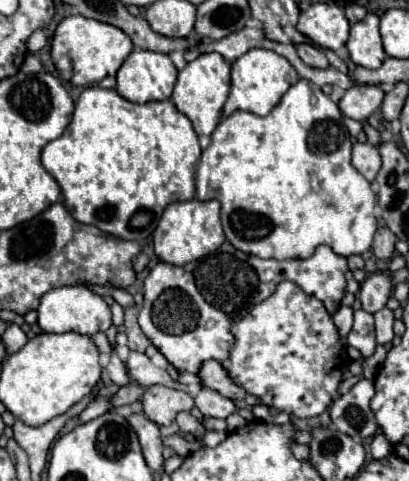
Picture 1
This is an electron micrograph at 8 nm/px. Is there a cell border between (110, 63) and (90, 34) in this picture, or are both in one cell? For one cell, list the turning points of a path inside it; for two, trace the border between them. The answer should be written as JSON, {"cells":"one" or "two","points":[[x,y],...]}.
{"cells":"one","points":[[106,59]]}

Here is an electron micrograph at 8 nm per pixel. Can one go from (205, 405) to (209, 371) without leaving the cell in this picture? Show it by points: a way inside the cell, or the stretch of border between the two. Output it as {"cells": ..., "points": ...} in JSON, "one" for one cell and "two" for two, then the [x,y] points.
{"cells":"two","points":[[200,387],[215,390],[224,398],[229,398],[237,403]]}

